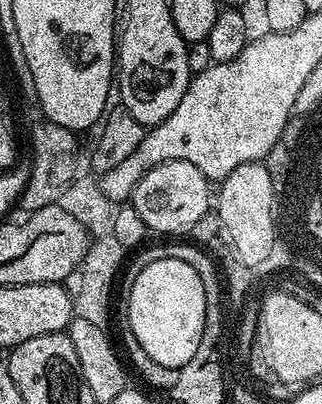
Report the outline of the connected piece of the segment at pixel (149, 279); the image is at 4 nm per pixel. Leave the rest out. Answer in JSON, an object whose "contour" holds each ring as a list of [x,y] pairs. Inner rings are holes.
{"contour":[[[161,260],[159,266],[147,269],[145,276],[133,276],[131,284],[133,297],[129,300],[128,331],[133,332],[135,338],[139,338],[139,346],[143,346],[143,350],[147,350],[147,354],[159,366],[181,369],[186,360],[194,357],[200,338],[203,337],[205,303],[201,300],[201,284],[195,283],[193,271],[177,265],[177,260]]]}

